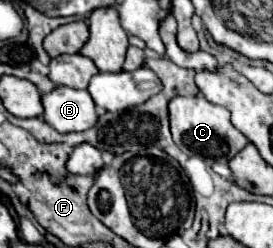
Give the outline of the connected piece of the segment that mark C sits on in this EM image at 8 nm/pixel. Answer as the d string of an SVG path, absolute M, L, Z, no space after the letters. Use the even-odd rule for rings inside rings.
M203 95L173 97L169 101L169 121L175 145L187 155L201 155L203 159L225 163L225 159L229 161L231 157L235 157L249 143L247 137L233 127L229 111L225 107L209 103Z

